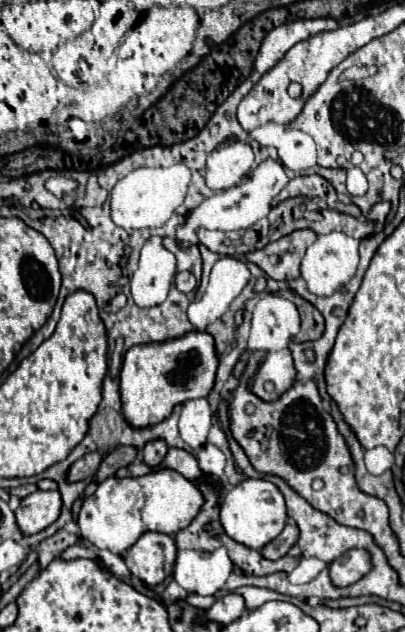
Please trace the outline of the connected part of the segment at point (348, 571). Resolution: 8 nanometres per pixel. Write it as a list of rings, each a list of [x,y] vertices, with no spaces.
[[[348,550],[346,556],[330,564],[330,578],[336,588],[346,588],[358,582],[370,570],[370,554],[366,550]]]

